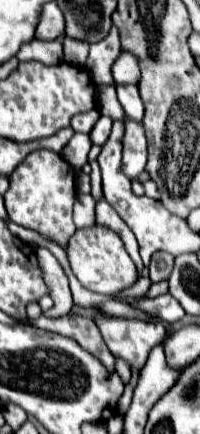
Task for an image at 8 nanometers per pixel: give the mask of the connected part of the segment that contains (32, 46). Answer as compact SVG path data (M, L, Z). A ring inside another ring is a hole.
M32 39L30 43L20 47L16 57L20 61L38 61L44 65L58 65L62 63L62 39L58 41Z

